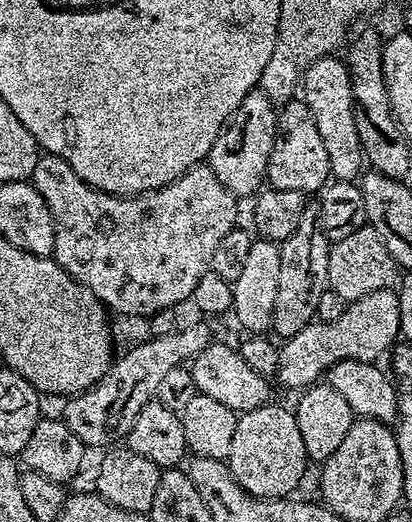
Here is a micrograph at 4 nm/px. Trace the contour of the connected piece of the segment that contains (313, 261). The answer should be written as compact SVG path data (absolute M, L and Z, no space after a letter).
M307 204L301 215L301 223L297 223L297 231L282 241L279 250L281 276L277 278L277 303L273 303L271 329L276 338L286 339L297 335L297 331L316 320L317 302L328 288L329 242L325 231L321 231L318 204Z

